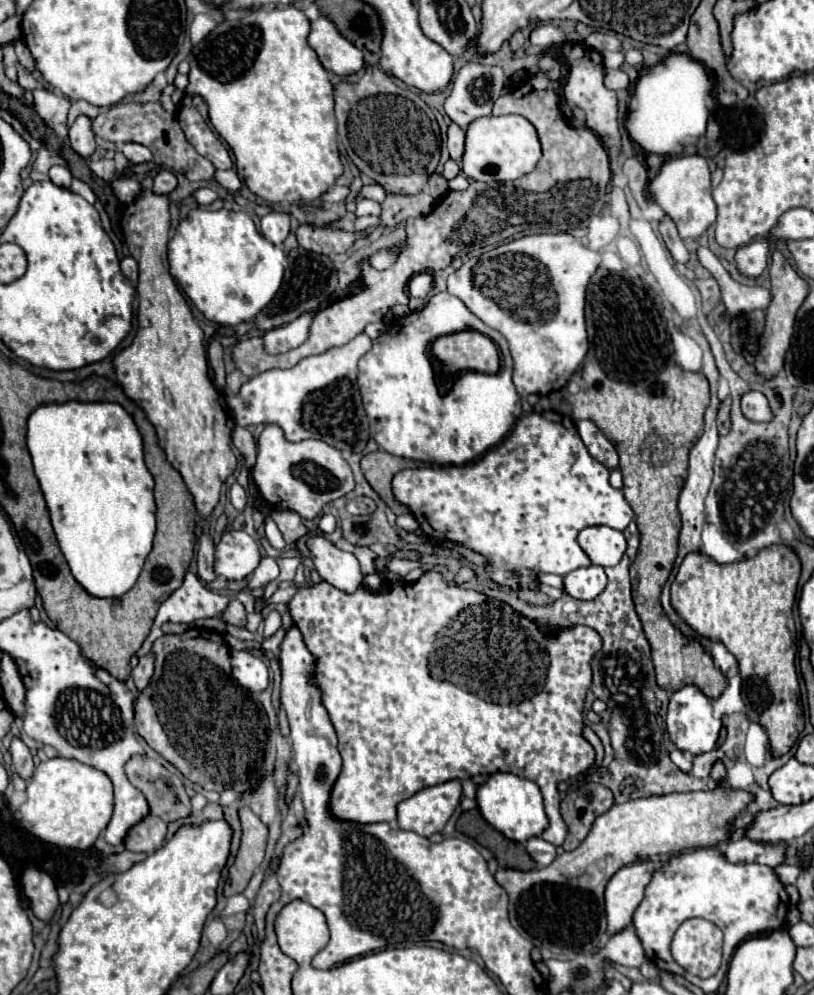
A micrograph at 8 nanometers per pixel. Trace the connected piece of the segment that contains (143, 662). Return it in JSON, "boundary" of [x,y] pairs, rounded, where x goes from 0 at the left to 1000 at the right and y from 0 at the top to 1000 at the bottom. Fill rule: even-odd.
{"boundary":[[[181,656],[178,660],[173,660],[173,662],[171,662],[171,668],[163,672],[161,678],[163,678],[163,686],[166,686],[168,694],[173,696],[173,694],[181,690],[186,678],[188,678],[188,658]]]}

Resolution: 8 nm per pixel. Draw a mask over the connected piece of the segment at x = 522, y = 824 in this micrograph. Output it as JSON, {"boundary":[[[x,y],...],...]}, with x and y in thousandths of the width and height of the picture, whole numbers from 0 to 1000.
{"boundary":[[[606,777],[593,789],[588,789],[586,807],[596,825],[628,845],[647,845],[652,841],[662,841],[674,829],[662,791],[655,785],[640,783],[630,777]]]}

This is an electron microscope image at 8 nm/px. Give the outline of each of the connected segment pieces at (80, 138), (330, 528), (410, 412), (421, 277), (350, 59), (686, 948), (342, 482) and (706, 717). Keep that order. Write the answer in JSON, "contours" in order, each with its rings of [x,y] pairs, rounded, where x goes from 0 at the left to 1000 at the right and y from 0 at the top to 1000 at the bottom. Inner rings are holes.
{"contours":[[[[100,116],[95,122],[85,128],[85,146],[92,154],[97,154],[102,160],[109,160],[117,152],[117,136],[112,132],[112,120]]],[[[397,517],[393,520],[391,531],[388,536],[404,537],[408,536],[413,531],[413,521],[407,517]]],[[[542,294],[542,298],[534,296],[517,313],[502,315],[480,333],[466,337],[458,343],[458,349],[441,361],[441,391],[453,421],[456,439],[466,445],[471,453],[510,463],[525,463],[537,467],[571,467],[576,463],[584,463],[598,451],[611,447],[623,437],[623,433],[628,433],[635,419],[640,417],[640,399],[628,383],[628,371],[630,371],[630,363],[623,351],[623,343],[613,333],[598,329],[588,319],[584,319],[566,301],[552,294]],[[571,331],[584,331],[603,339],[613,347],[618,357],[615,371],[611,377],[569,375],[564,383],[559,383],[554,391],[547,393],[547,397],[542,397],[542,389],[537,385],[534,373],[525,371],[525,367],[532,367],[527,359],[527,347],[542,337],[552,337]]],[[[512,274],[505,278],[505,282],[500,284],[502,296],[505,298],[525,298],[529,294],[529,276],[527,274]]],[[[394,15],[382,21],[377,43],[389,53],[397,67],[414,75],[431,75],[446,67],[446,51],[431,45],[404,17]]],[[[844,924],[827,942],[827,964],[849,980],[869,984],[886,970],[888,938],[866,924]]],[[[328,427],[318,437],[311,483],[318,489],[321,499],[335,512],[355,512],[372,522],[392,520],[402,506],[436,491],[431,469],[419,459],[419,453],[389,441],[357,445],[348,439],[348,433],[340,427]]],[[[842,688],[839,692],[827,696],[827,701],[822,705],[822,717],[819,717],[819,735],[822,735],[824,747],[834,755],[849,757],[849,759],[861,759],[861,757],[878,753],[883,733],[886,733],[886,723],[881,723],[876,719],[873,705],[854,688]]]]}

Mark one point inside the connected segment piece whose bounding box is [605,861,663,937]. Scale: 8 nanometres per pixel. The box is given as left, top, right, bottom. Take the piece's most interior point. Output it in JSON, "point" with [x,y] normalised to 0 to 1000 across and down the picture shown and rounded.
{"point":[767,895]}

